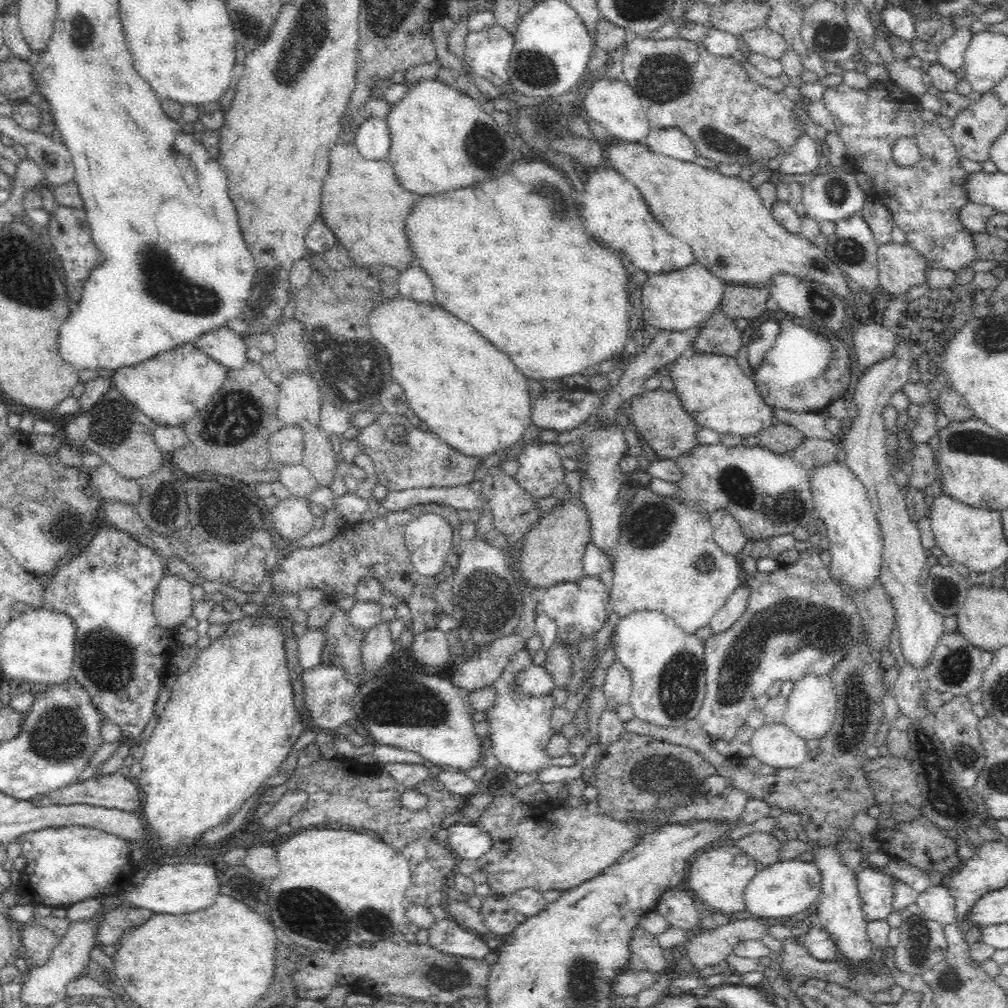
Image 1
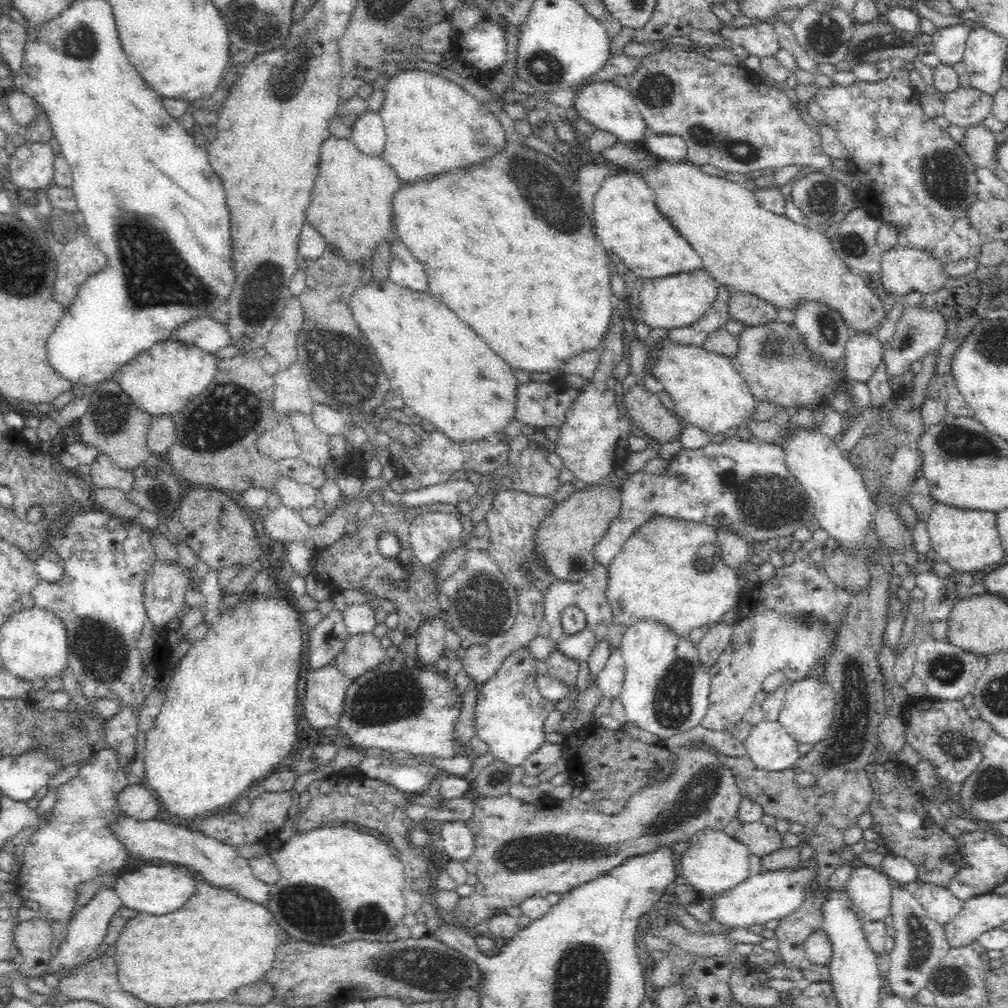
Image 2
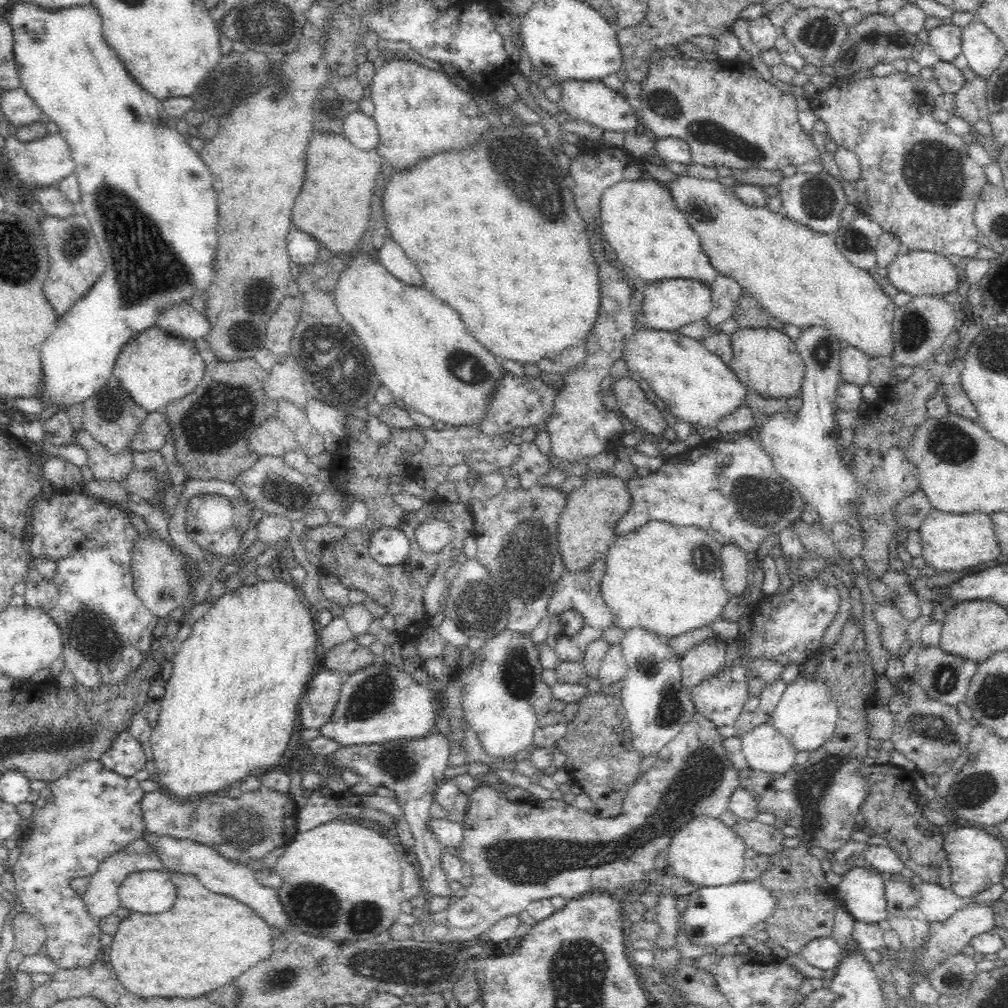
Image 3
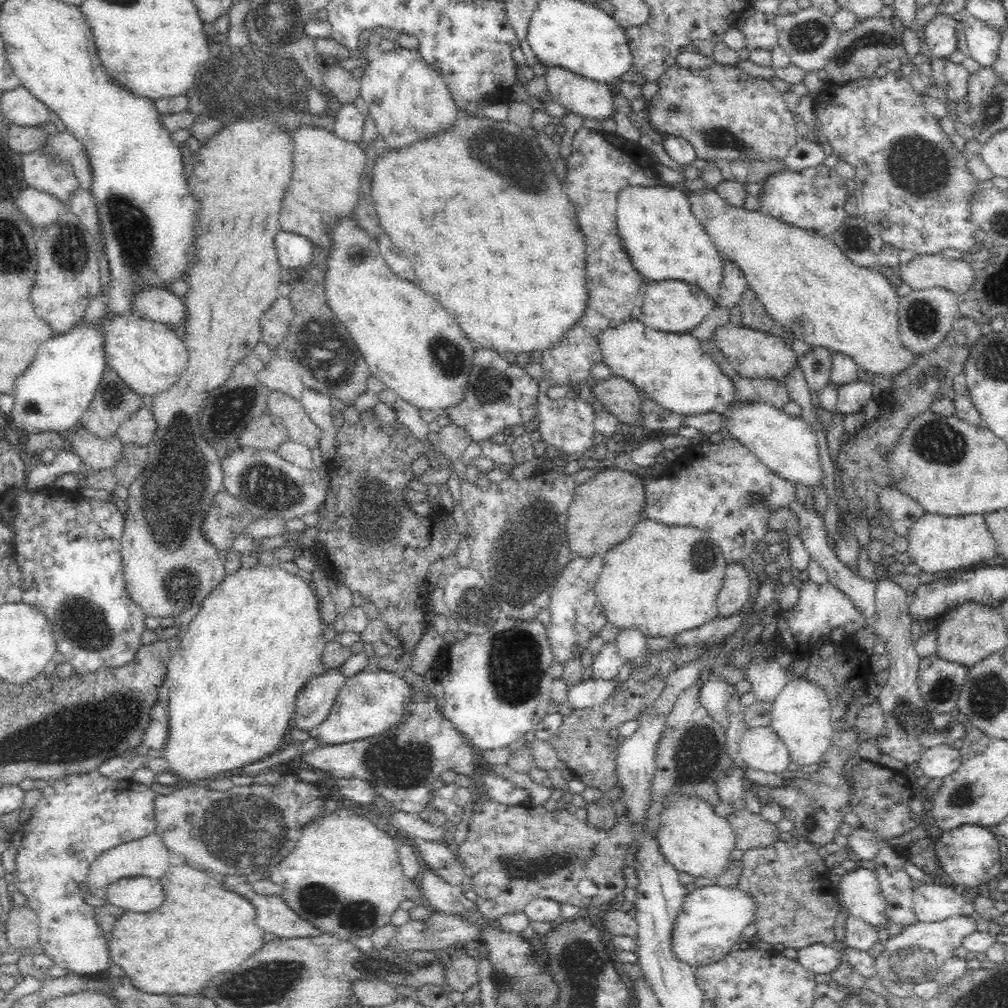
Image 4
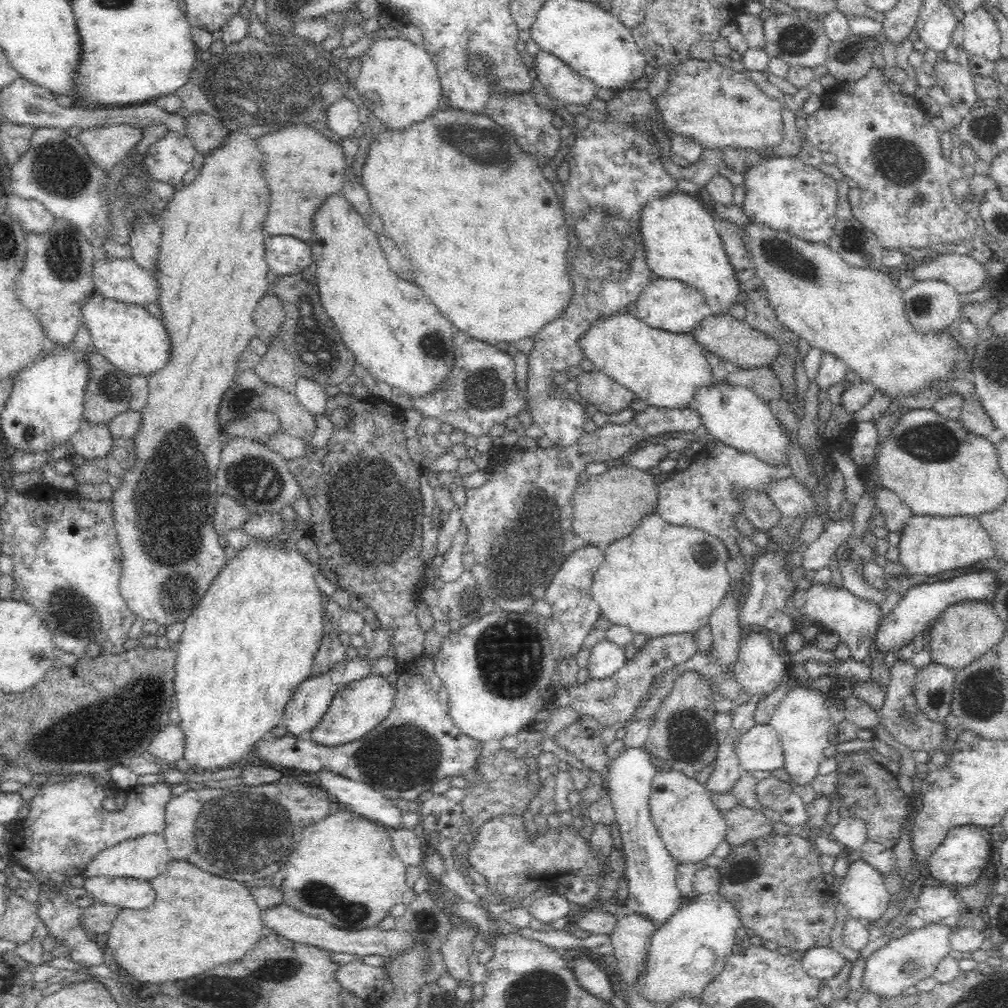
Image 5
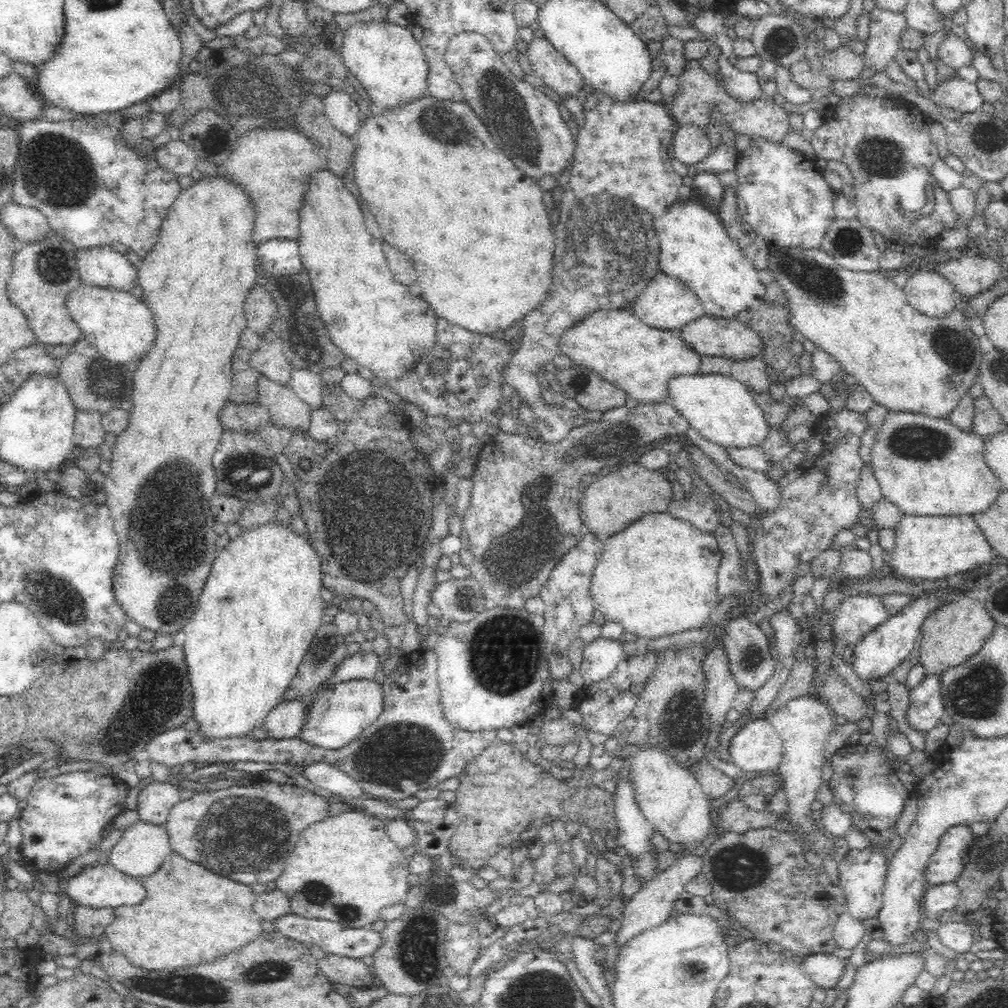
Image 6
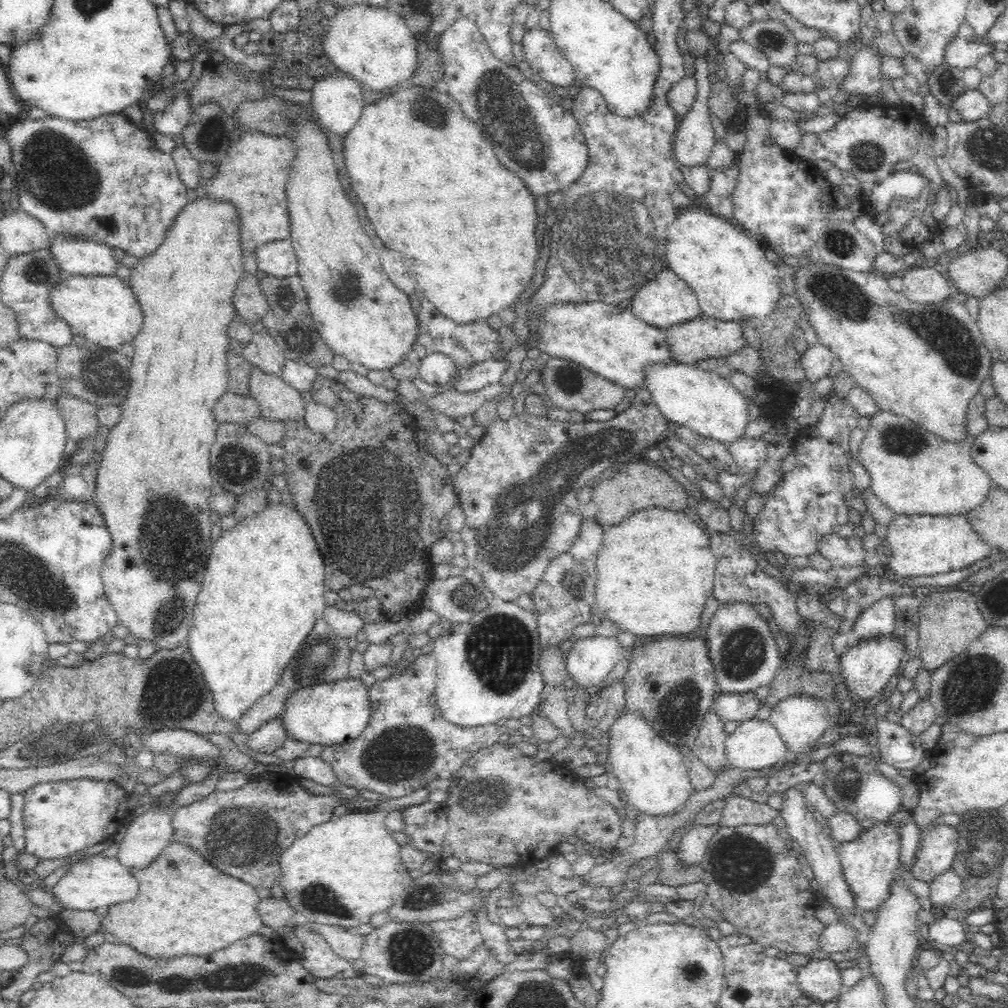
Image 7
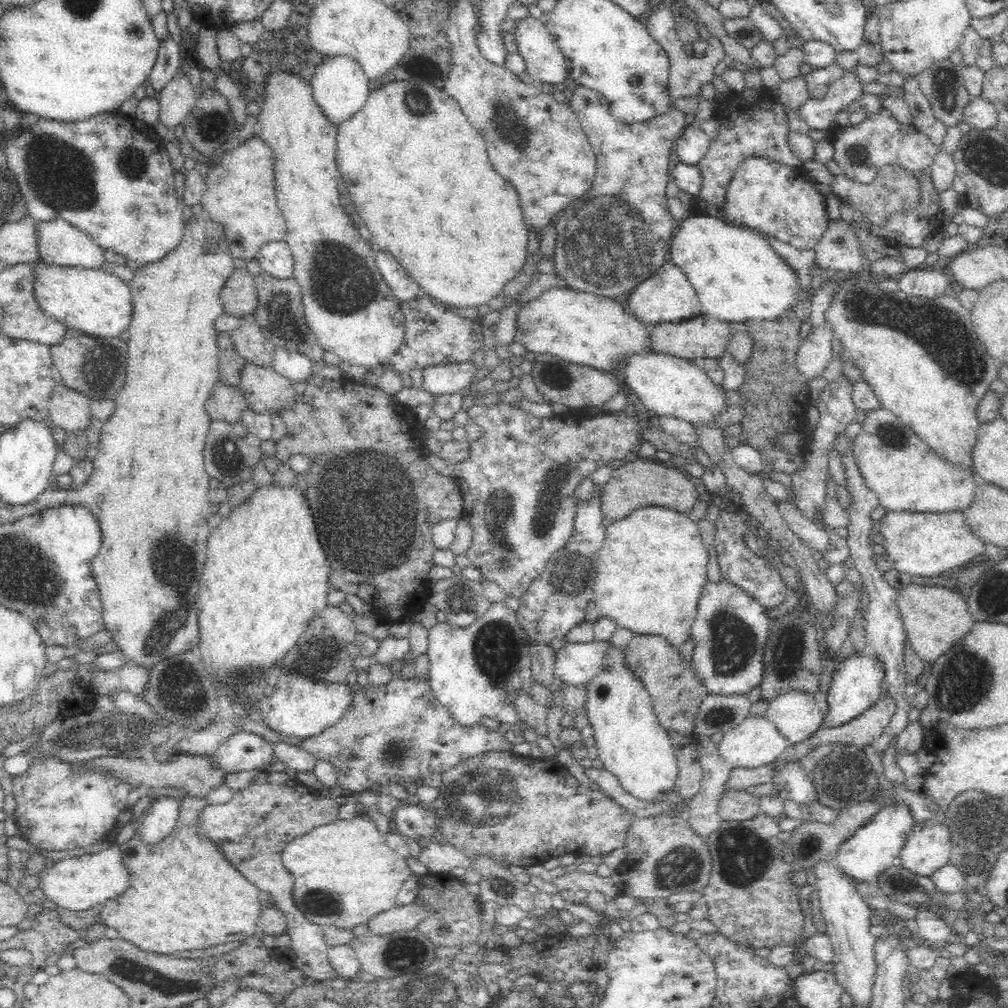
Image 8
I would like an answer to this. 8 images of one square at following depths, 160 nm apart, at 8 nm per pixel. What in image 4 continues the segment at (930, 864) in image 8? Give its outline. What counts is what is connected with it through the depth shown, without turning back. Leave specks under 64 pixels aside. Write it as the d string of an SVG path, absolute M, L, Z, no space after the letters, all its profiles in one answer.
M962 825L956 829L943 833L938 841L934 843L934 855L938 861L938 867L942 869L942 874L948 876L948 881L951 880L956 885L962 887L983 887L985 883L998 877L1001 872L1001 851L998 846L1002 846L1002 842L996 842L996 837L988 828L980 825Z

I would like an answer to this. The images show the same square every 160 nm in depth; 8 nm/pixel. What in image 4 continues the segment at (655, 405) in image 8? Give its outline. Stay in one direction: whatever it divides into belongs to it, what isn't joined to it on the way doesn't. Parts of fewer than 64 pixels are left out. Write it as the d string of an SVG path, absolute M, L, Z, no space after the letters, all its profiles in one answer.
M734 399L734 402L718 413L724 417L723 432L726 437L738 441L742 447L750 450L768 470L794 484L803 482L813 489L814 486L822 485L823 471L817 432L802 418L790 417L762 400L740 402Z

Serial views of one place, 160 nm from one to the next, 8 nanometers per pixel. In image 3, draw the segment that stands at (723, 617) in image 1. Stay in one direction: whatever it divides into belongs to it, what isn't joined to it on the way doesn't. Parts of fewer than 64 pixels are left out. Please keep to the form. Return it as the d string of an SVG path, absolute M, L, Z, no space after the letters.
M712 638L702 644L695 644L679 660L681 688L694 688L706 677L717 673L725 662L725 656L725 640Z

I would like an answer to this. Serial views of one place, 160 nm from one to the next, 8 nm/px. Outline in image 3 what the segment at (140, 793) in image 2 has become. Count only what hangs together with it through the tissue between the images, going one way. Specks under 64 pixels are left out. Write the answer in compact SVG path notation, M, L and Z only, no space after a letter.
M262 785L258 790L241 793L238 798L216 792L181 799L163 790L146 792L142 798L142 817L148 833L206 846L224 861L238 865L248 865L254 860L262 862L272 850L291 844L298 833L298 812L296 798L289 791L280 792Z

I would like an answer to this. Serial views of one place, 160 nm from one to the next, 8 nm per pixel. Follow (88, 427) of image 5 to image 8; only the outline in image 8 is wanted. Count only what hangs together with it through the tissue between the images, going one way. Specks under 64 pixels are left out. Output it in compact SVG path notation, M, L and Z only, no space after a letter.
M60 383L52 388L49 419L68 434L74 430L86 430L92 417L89 405L86 396Z

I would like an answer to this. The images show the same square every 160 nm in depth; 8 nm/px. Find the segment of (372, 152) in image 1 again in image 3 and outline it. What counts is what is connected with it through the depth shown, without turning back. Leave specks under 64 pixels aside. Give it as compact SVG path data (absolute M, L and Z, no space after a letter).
M359 109L349 112L341 122L343 135L359 150L373 150L378 144L374 119Z

